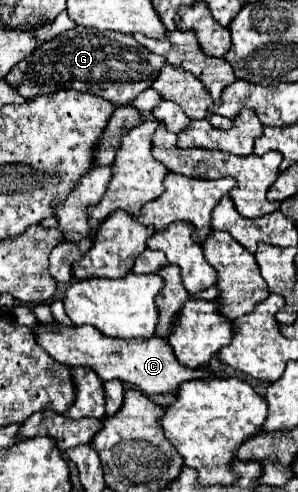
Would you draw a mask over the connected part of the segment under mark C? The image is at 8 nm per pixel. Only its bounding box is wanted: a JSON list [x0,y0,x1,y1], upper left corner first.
[31,322,209,394]

